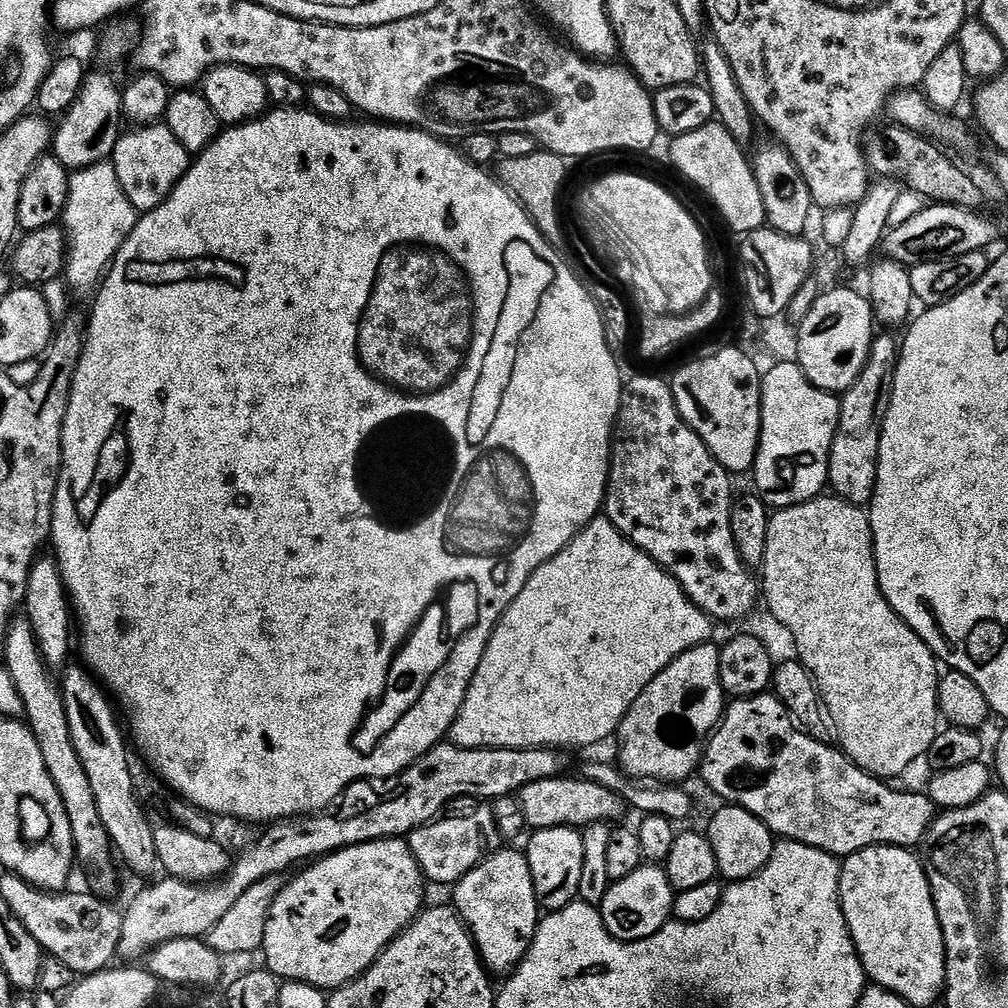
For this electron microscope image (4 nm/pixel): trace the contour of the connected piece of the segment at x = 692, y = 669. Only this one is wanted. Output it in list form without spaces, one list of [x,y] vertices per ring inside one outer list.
[[[715,643],[700,644],[686,654],[679,656],[670,666],[666,666],[642,690],[640,697],[630,706],[618,729],[620,736],[619,767],[625,777],[636,782],[659,782],[664,786],[680,786],[692,775],[697,775],[702,764],[706,741],[716,731],[725,711],[726,697],[720,685],[718,666],[720,665],[720,648]]]

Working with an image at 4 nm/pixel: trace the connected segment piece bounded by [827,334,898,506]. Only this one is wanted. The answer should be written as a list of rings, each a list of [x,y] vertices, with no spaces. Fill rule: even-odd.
[[[884,334],[888,336],[880,336],[877,335],[872,342],[872,353],[868,356],[868,361],[866,362],[866,366],[862,370],[862,374],[860,377],[856,379],[854,382],[854,386],[850,386],[848,391],[843,393],[841,402],[840,402],[840,424],[836,427],[836,436],[832,440],[832,449],[830,450],[830,458],[828,459],[828,482],[827,487],[831,489],[833,493],[839,499],[842,499],[847,504],[854,504],[857,506],[864,506],[869,503],[872,499],[872,491],[876,489],[876,459],[878,458],[878,450],[880,449],[880,427],[884,425],[884,415],[886,414],[886,410],[888,409],[888,398],[892,391],[892,379],[894,378],[894,374],[896,373],[896,361],[898,359],[898,340],[892,334]]]

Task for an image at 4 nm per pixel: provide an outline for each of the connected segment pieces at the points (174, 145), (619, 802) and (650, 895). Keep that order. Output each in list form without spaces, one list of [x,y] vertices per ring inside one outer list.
[[[163,122],[140,126],[132,131],[136,132],[125,131],[121,135],[110,162],[116,167],[124,193],[136,207],[137,213],[143,214],[154,211],[170,198],[178,182],[192,167],[194,156],[186,150],[186,146],[182,146],[182,142],[178,142],[178,138]]]
[[[556,777],[534,782],[521,788],[518,801],[529,829],[575,828],[583,830],[588,824],[613,822],[622,814],[623,799],[608,787],[583,778]]]
[[[660,866],[638,867],[629,877],[609,883],[598,905],[606,930],[619,940],[645,940],[669,923],[673,915],[674,889],[668,874]]]

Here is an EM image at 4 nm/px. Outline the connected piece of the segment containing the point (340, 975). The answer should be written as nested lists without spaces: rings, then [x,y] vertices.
[[[400,838],[355,844],[300,871],[278,894],[264,935],[263,963],[284,982],[297,980],[325,990],[344,988],[387,950],[426,904],[426,877]]]

